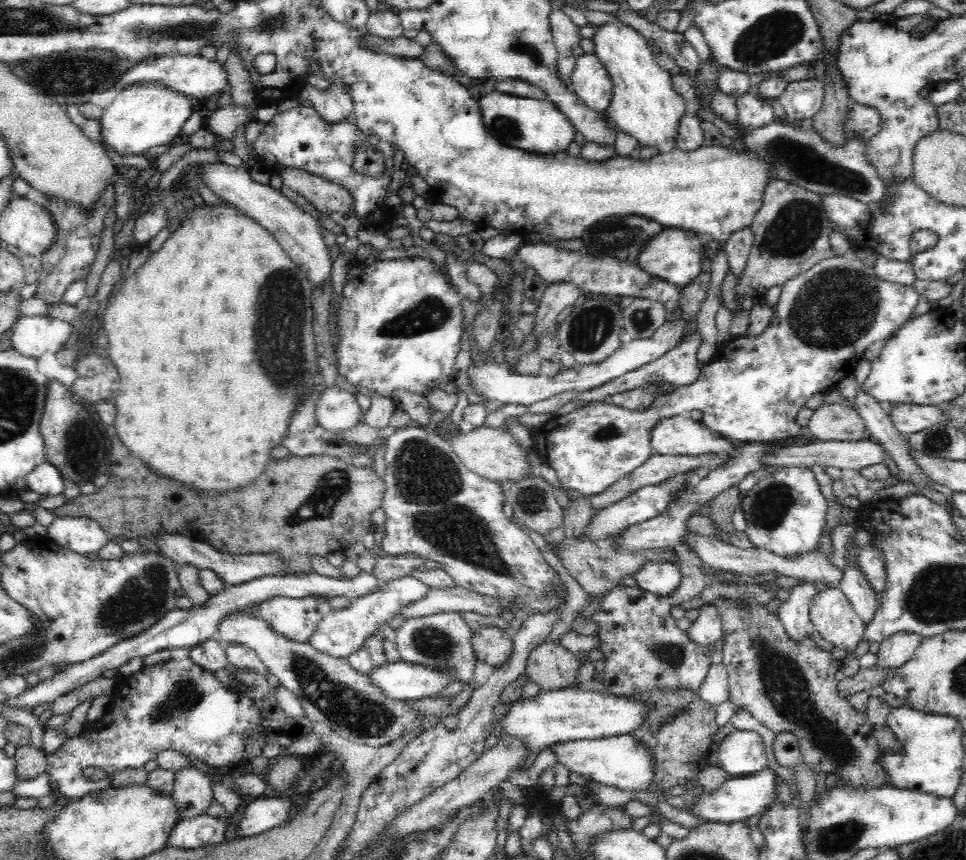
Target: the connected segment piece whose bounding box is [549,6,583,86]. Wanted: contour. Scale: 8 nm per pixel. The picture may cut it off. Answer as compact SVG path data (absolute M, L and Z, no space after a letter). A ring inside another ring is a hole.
M557 6L552 7L549 19L553 41L558 51L558 75L560 75L564 85L569 86L577 60L573 56L573 49L580 47L581 40L583 40L580 37L580 27Z

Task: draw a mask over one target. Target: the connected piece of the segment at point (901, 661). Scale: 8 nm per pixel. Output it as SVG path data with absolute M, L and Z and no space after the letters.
M898 633L885 638L880 643L880 650L875 655L876 665L872 670L896 670L901 668L918 649L922 642L920 635Z

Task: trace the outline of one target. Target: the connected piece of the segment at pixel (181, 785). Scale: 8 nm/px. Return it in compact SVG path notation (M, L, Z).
M191 766L175 773L173 791L172 798L179 819L203 815L216 800L210 778Z

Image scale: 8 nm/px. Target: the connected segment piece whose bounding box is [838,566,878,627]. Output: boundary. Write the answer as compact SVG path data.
M847 566L838 588L867 627L877 611L878 603L875 591L858 568L858 566Z

